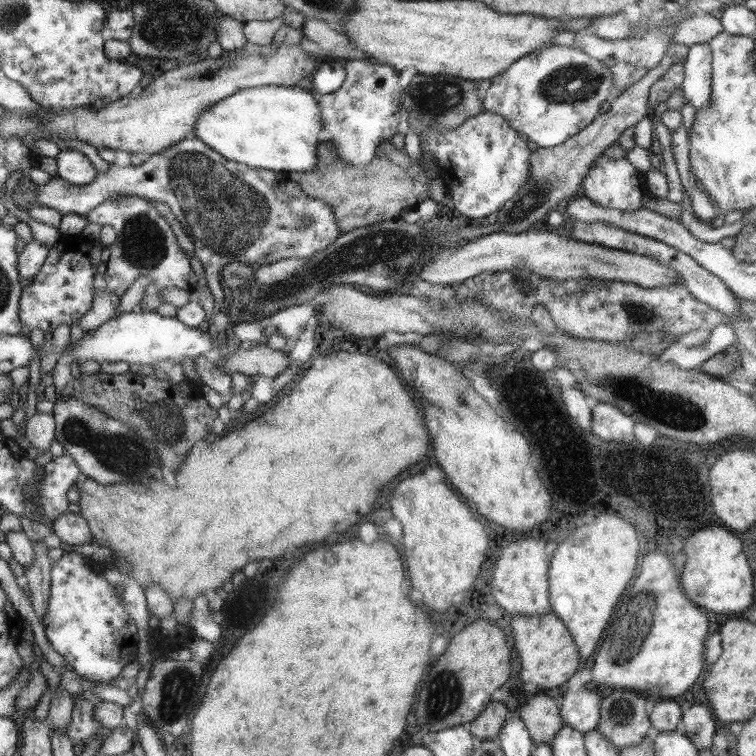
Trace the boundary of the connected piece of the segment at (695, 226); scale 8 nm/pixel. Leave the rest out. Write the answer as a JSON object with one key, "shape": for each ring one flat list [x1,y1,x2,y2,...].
{"shape":[[682,210,678,215,678,222,685,226,685,230,688,230,691,236,709,244,714,242,719,243,721,238,727,238,727,236,735,236,744,225,740,219,732,224,714,227,711,224,707,224,707,222,703,222,699,218,696,218,690,211]]}

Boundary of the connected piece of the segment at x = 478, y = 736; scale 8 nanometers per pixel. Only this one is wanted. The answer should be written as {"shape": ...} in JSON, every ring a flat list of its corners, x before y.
{"shape":[[491,702,483,712,479,712,479,715,466,725,476,742,492,741,500,732,499,728,503,727,505,716,507,716,505,706,501,702]]}

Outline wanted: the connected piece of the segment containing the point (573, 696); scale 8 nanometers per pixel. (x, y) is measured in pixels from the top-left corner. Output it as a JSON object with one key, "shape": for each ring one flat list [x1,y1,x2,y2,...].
{"shape":[[583,688,577,692,567,690,561,699,562,719,566,726,577,730,581,734,593,730,599,718,599,704,597,694,593,690]]}

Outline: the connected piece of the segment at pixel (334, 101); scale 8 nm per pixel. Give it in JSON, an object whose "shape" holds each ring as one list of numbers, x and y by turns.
{"shape":[[357,59,346,61,344,71,345,80,335,92,319,94,311,89,310,94,318,101,323,116,325,141,335,148,339,160,361,169,373,159,375,148,397,133,403,89,399,86,399,71,391,65]]}

